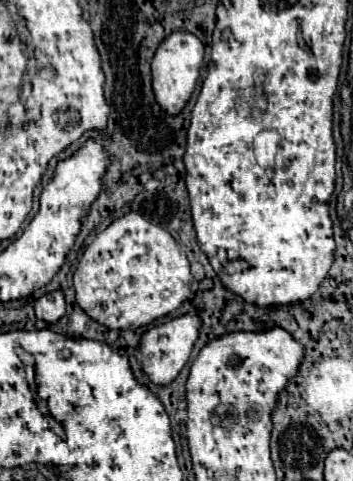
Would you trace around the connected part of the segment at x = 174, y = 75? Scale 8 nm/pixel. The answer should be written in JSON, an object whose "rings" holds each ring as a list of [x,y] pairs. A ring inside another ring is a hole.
{"rings":[[[173,31],[167,35],[161,45],[155,51],[155,57],[151,61],[151,73],[153,73],[153,91],[157,103],[171,115],[177,115],[185,103],[189,101],[203,63],[203,43],[187,31]]]}

